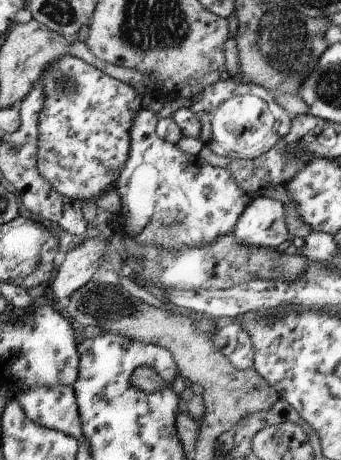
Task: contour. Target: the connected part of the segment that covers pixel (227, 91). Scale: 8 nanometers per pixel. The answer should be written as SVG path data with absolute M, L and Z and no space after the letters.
M228 76L192 100L191 111L202 119L201 140L219 156L255 159L268 152L279 139L290 133L292 115L280 107L272 93L252 83L236 83Z

